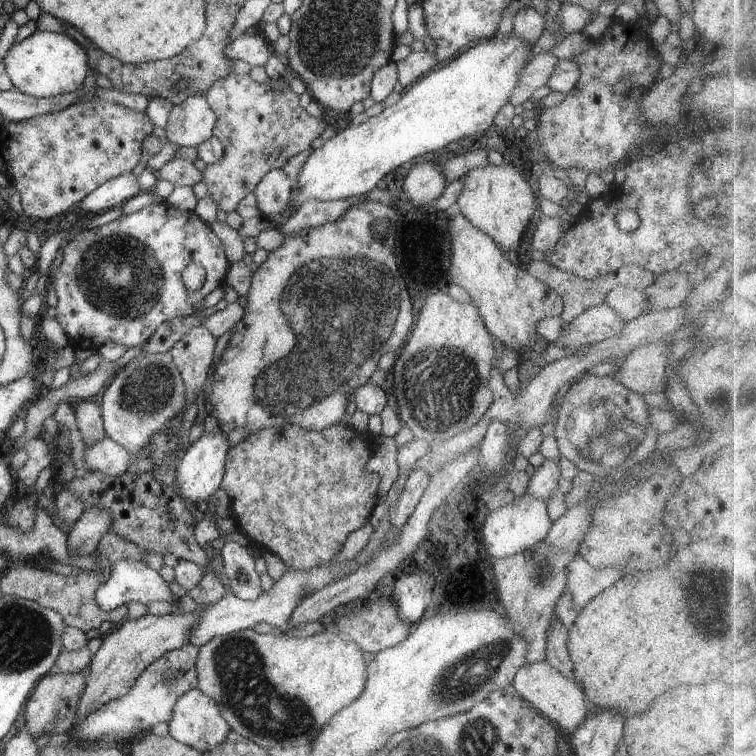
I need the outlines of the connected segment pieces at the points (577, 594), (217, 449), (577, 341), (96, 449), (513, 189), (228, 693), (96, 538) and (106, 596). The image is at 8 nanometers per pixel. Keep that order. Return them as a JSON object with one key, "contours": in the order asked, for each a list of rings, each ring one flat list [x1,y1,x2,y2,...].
{"contours":[[[580,556,574,557,568,564,566,576,567,589,572,594,576,610,581,611,596,595,614,584,622,574,616,569,595,569]],[[220,429,216,432,203,433,196,442,190,444,175,468,177,481,173,494,178,494,184,502,192,501,197,504,201,500,208,501,208,497,219,489,225,473,226,457,231,447,227,434]],[[602,303,590,307,570,324,562,326,560,337,554,343,566,352,575,353,588,344,593,345,610,337,619,337,627,322,622,320,615,310]],[[108,438,86,445,84,462,91,471,100,471,104,475,117,477,128,470,134,455,122,445]],[[505,161,501,166,487,164,484,168,472,168,465,176,465,183,455,205,478,230,487,234,503,250,522,251,526,228,536,212,536,197,532,186,514,165]],[[329,628,309,637,293,637,288,634,281,634,278,636,263,635,256,633,253,629,244,629,241,631,234,631,229,635,214,637,209,643,199,648,199,655,196,661,197,687,218,705,222,718,229,724,231,730,251,740,254,744,264,749,277,746,281,746,282,748,306,746,309,744,310,740,322,730,322,727,332,716,345,706,352,704,352,702,363,693,367,677,367,662,364,662,362,654,363,650,355,642,343,639,338,632]],[[92,507,81,517,67,533,68,552,76,556,90,556,98,546,102,535,112,530,111,517,104,509]],[[121,560,113,564,109,579,95,592,96,602,104,609,111,610,120,605,127,605,129,602,142,602,150,604,162,601,163,603,178,603,179,598,171,591,160,573,144,561]]]}

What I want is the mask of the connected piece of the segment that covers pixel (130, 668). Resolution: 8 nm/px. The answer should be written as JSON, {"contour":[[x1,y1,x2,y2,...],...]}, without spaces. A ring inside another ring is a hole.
{"contour":[[148,613,137,620,126,620,121,626,104,635,102,645,92,655,89,672,85,676,85,687,77,700,76,722,83,721,91,712,106,703,123,697,152,662,166,652,179,649,188,643,196,621,195,613,185,615,178,613,161,617]]}

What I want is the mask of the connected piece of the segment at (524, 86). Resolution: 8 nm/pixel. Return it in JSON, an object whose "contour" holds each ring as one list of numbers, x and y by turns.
{"contour":[[547,52,538,53,521,72,518,86,511,92,509,103,514,106,524,104,526,100,531,99,532,93,540,87,546,87,546,82,550,74,554,72,559,59]]}

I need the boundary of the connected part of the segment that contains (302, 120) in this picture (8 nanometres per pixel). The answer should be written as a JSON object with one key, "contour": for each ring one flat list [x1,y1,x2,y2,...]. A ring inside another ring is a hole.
{"contour":[[232,73,215,80,205,97,216,115,213,136,222,143,225,151,217,163,207,165,205,171,201,172,202,181,206,184,209,197,216,203,219,210,224,210,226,213,234,212,238,203,253,192,267,172,280,169,293,156,311,149,312,141,321,136,327,127,324,119,312,117,306,109,300,107,299,97,291,90,287,76,277,80,267,77,264,82,257,83,250,75]]}

